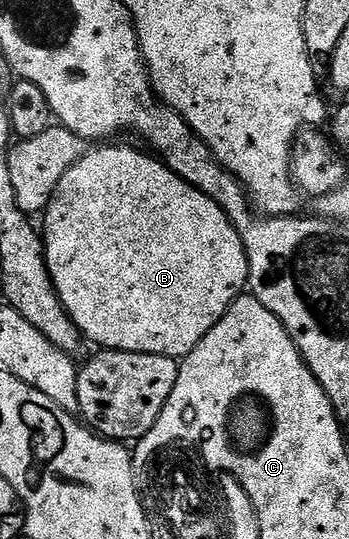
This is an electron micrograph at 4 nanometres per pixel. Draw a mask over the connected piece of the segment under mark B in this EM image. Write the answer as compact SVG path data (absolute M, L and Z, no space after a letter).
M107 146L92 147L95 148L92 152L91 149L84 151L83 157L72 168L65 170L65 178L57 182L55 193L47 203L47 211L42 213L43 251L47 254L47 269L51 281L68 318L83 335L84 341L91 343L92 340L93 343L99 344L95 346L100 349L113 352L140 352L182 358L199 345L201 338L205 338L205 334L209 334L213 326L217 326L217 322L229 310L231 303L244 295L248 287L249 262L243 240L239 237L239 231L231 225L231 220L221 210L221 206L217 206L217 202L213 202L204 192L185 182L173 170L169 170L162 160L146 151L138 152L135 148L103 147Z

